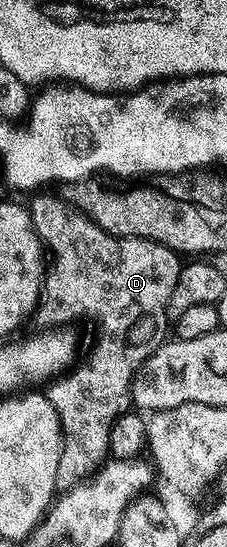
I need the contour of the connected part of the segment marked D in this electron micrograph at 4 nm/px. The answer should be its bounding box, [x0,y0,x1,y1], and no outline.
[29,194,181,490]

